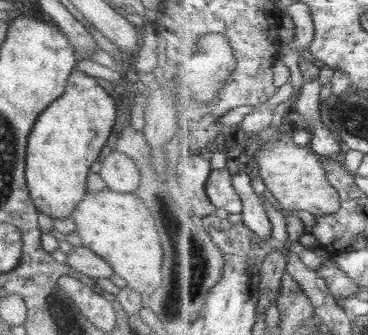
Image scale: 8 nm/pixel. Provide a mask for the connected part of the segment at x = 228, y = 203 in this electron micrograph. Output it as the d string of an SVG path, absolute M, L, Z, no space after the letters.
M219 160L208 179L206 188L210 200L218 207L232 214L242 214L243 200L233 185L233 176L220 165Z

